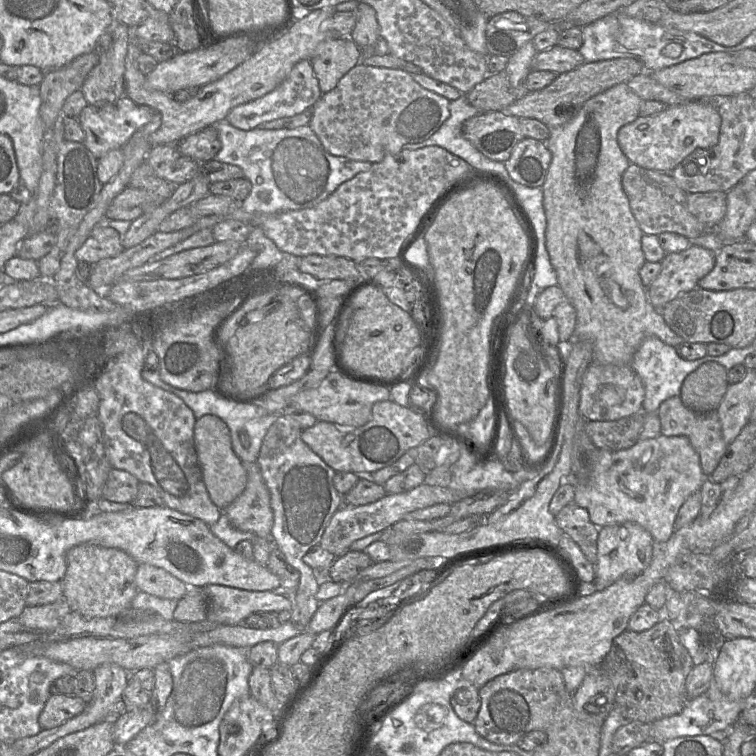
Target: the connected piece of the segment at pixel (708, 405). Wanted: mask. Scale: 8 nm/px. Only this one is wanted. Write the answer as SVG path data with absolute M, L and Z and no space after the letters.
M707 362L684 380L680 397L683 404L696 412L716 411L727 389L728 370L716 362Z

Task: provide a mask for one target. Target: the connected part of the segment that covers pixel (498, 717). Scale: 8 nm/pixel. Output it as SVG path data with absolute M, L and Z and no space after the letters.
M521 669L499 675L479 689L480 708L474 721L477 733L499 745L515 745L531 731L544 731L552 721L554 709L566 692L560 670Z

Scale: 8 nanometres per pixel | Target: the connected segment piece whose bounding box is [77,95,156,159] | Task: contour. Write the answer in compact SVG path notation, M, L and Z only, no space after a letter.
M124 95L115 103L101 107L88 104L77 119L85 132L84 144L99 159L111 150L122 148L136 131L152 120L155 113L155 109L138 104Z

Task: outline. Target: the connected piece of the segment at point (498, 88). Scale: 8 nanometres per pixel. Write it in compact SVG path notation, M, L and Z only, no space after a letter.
M506 72L487 76L467 94L469 103L480 113L502 111L515 102Z

